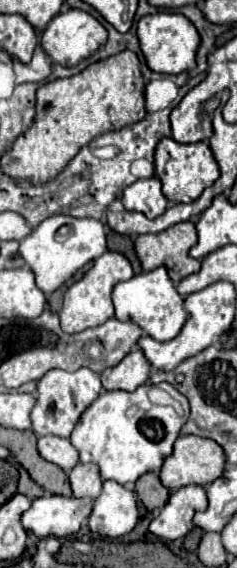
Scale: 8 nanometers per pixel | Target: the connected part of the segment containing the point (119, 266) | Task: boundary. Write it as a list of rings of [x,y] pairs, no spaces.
[[[107,251],[101,257],[97,257],[93,267],[83,275],[83,279],[73,283],[65,293],[63,309],[59,313],[63,331],[65,333],[79,333],[83,329],[103,325],[103,321],[111,319],[115,315],[115,307],[113,307],[113,301],[111,301],[111,291],[117,283],[127,281],[131,277],[133,277],[133,269],[131,269],[131,263],[127,261],[125,255],[115,253],[115,251]]]

